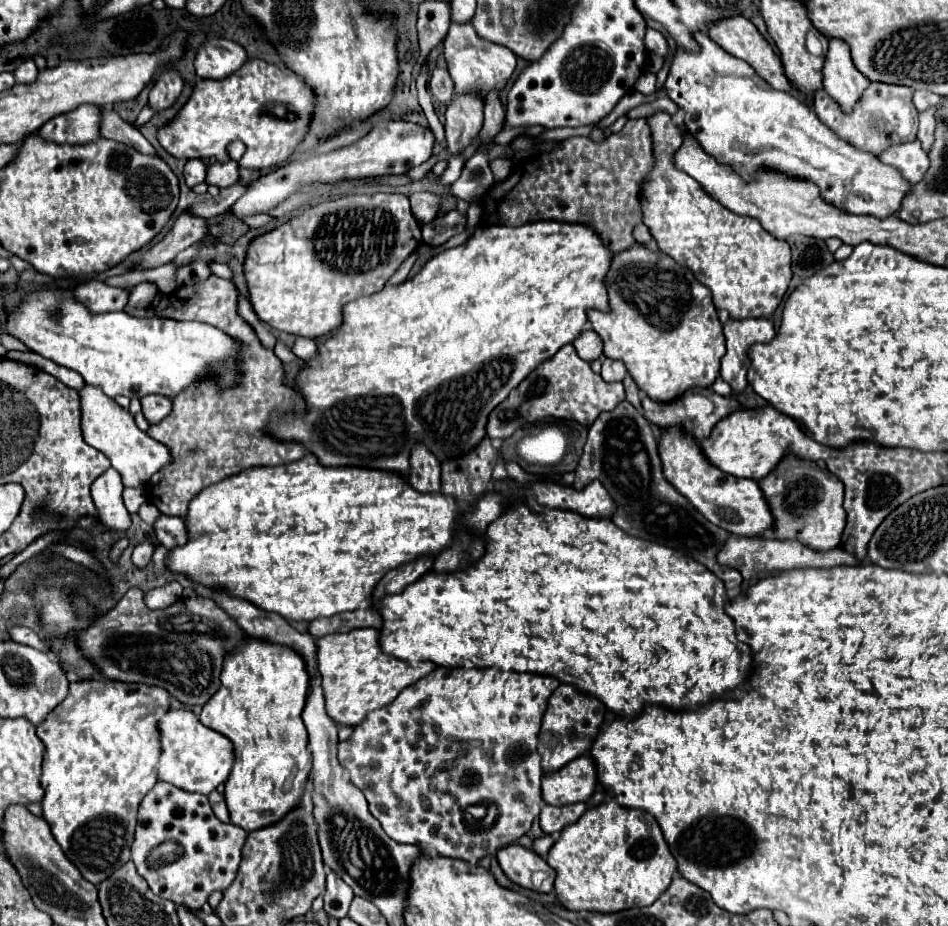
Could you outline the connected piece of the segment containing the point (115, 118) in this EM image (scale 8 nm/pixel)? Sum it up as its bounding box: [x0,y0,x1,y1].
[101,109,157,157]

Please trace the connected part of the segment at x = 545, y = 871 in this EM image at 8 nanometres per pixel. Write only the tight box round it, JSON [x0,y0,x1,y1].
[497,843,555,893]

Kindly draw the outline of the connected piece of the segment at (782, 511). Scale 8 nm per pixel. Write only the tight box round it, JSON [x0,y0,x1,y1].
[759,455,847,551]

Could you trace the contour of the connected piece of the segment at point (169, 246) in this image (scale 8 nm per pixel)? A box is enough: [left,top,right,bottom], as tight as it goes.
[141,211,209,269]

